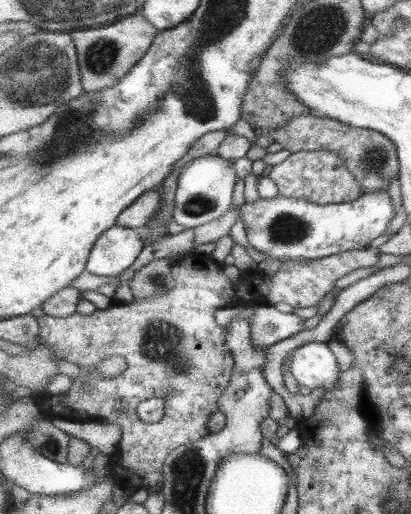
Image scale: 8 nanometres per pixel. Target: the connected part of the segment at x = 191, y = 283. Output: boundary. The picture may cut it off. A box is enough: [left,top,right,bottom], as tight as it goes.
[35,248,380,494]

